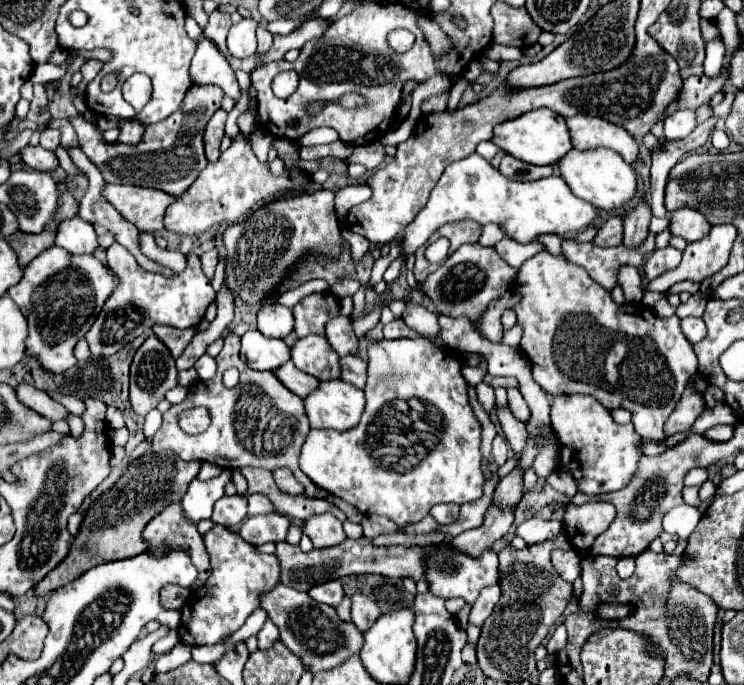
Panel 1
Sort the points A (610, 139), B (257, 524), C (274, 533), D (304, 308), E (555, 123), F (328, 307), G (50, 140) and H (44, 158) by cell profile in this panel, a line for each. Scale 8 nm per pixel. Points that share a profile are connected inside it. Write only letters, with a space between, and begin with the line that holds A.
A
B C
D F
E
G
H

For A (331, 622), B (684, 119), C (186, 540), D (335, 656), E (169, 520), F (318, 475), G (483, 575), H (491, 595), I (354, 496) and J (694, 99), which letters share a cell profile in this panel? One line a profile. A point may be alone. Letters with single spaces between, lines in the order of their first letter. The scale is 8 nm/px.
A D
B
C E
F I
G
H
J

